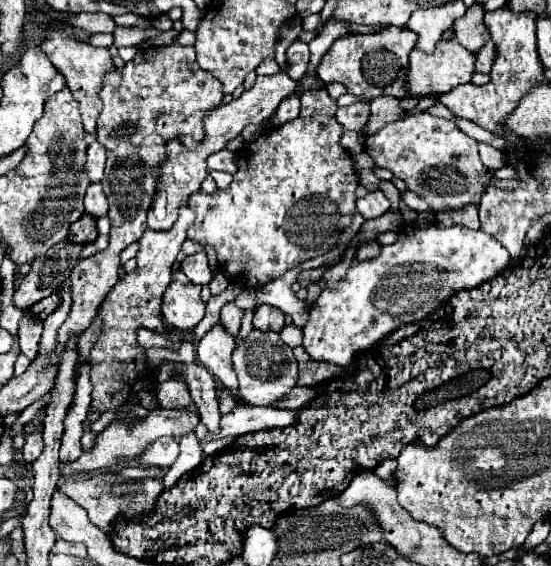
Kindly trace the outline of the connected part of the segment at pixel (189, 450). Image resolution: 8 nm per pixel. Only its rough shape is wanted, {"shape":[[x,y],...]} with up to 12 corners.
{"shape":[[194,433],[180,439],[180,455],[162,477],[172,487],[184,473],[200,467],[202,451]]}

